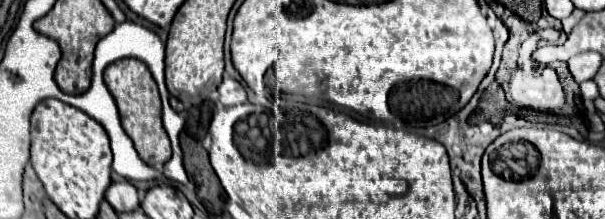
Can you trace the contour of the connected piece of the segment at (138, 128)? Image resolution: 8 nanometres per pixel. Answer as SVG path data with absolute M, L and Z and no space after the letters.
M119 59L105 69L105 83L117 101L121 125L131 137L139 157L147 165L163 169L163 165L171 159L171 143L161 119L161 97L157 91L157 83L147 65L139 59Z

